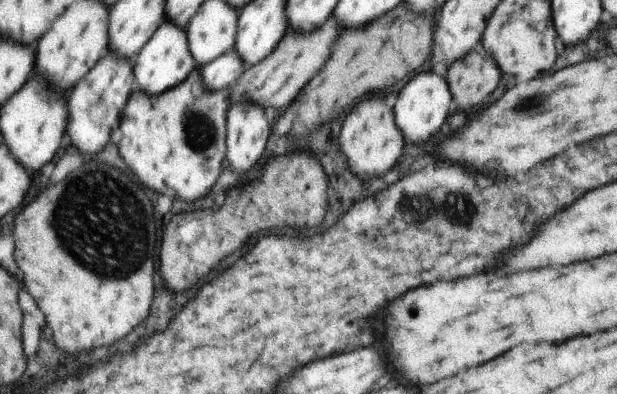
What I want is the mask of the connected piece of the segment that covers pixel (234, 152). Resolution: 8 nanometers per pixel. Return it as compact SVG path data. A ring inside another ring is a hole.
M250 103L230 106L226 119L226 160L235 174L247 172L263 152L269 132L264 111Z

